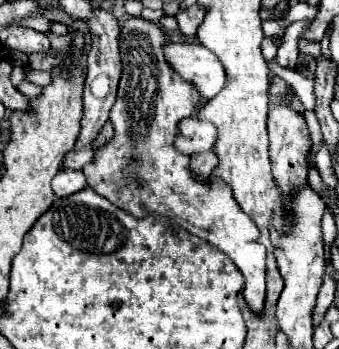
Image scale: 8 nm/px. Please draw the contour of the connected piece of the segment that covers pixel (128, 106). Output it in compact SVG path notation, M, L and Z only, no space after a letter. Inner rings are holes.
M128 17L122 21L118 43L122 77L116 103L110 109L114 139L94 153L92 165L86 165L84 175L88 185L132 217L140 217L146 211L170 217L178 227L224 251L246 279L244 299L248 307L260 313L266 293L266 249L256 241L258 229L254 221L236 205L232 189L228 189L224 181L198 183L190 175L190 159L174 149L178 123L196 115L200 93L190 81L176 75L164 59L168 35L152 21Z

